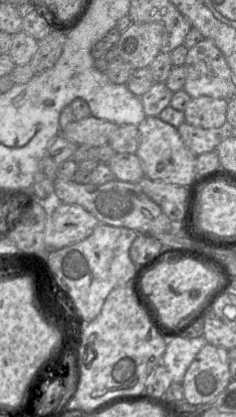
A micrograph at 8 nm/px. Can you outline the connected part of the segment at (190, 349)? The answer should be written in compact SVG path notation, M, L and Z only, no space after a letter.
M204 336L177 337L167 341L161 363L167 368L172 382L182 383L184 375L197 353L208 344Z

